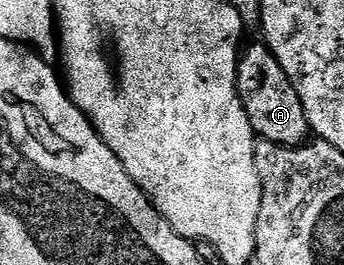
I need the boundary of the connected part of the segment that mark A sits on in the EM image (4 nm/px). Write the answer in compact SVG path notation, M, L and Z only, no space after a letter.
M259 42L244 51L238 64L237 84L254 135L267 142L277 142L280 146L300 146L310 137L307 112L297 94L296 83L266 43Z

